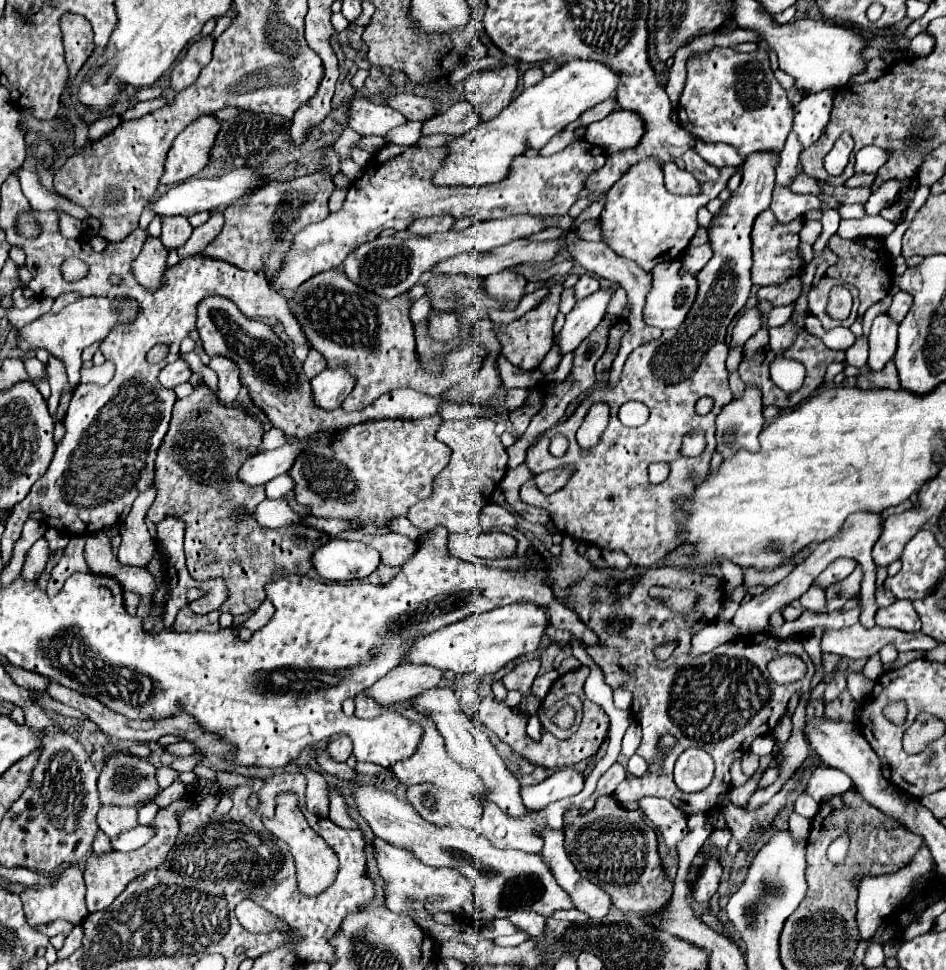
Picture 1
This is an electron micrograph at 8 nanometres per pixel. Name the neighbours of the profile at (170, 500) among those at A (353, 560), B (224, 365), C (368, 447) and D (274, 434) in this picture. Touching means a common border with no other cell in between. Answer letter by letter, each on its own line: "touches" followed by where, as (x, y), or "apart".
A: touches (348, 540)
B: touches (221, 403)
C: touches (368, 533)
D: touches (261, 442)

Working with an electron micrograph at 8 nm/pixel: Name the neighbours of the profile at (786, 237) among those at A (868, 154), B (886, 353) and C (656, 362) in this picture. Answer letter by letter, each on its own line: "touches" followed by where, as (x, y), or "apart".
A: apart
B: apart
C: touches (750, 244)

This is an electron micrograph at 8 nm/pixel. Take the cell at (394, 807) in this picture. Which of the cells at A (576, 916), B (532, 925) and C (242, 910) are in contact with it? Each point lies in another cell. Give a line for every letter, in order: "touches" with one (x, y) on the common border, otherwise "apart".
A: touches (561, 909)
B: touches (529, 910)
C: apart

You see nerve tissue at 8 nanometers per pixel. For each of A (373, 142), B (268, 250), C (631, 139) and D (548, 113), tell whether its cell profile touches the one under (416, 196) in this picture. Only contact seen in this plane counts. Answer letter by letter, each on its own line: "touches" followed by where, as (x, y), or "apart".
A: touches (381, 148)
B: touches (292, 243)
C: touches (595, 144)
D: touches (465, 184)

